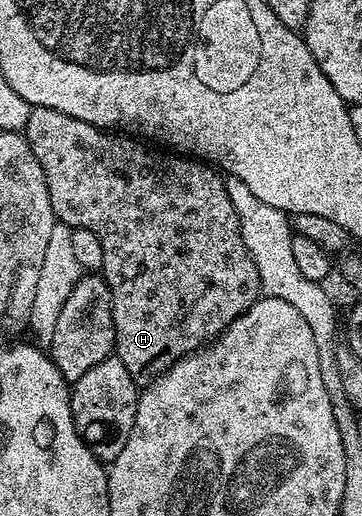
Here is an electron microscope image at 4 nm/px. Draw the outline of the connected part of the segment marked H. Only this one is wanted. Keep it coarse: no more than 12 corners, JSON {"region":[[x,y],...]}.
{"region":[[34,107],[140,387],[262,293],[217,168]]}

